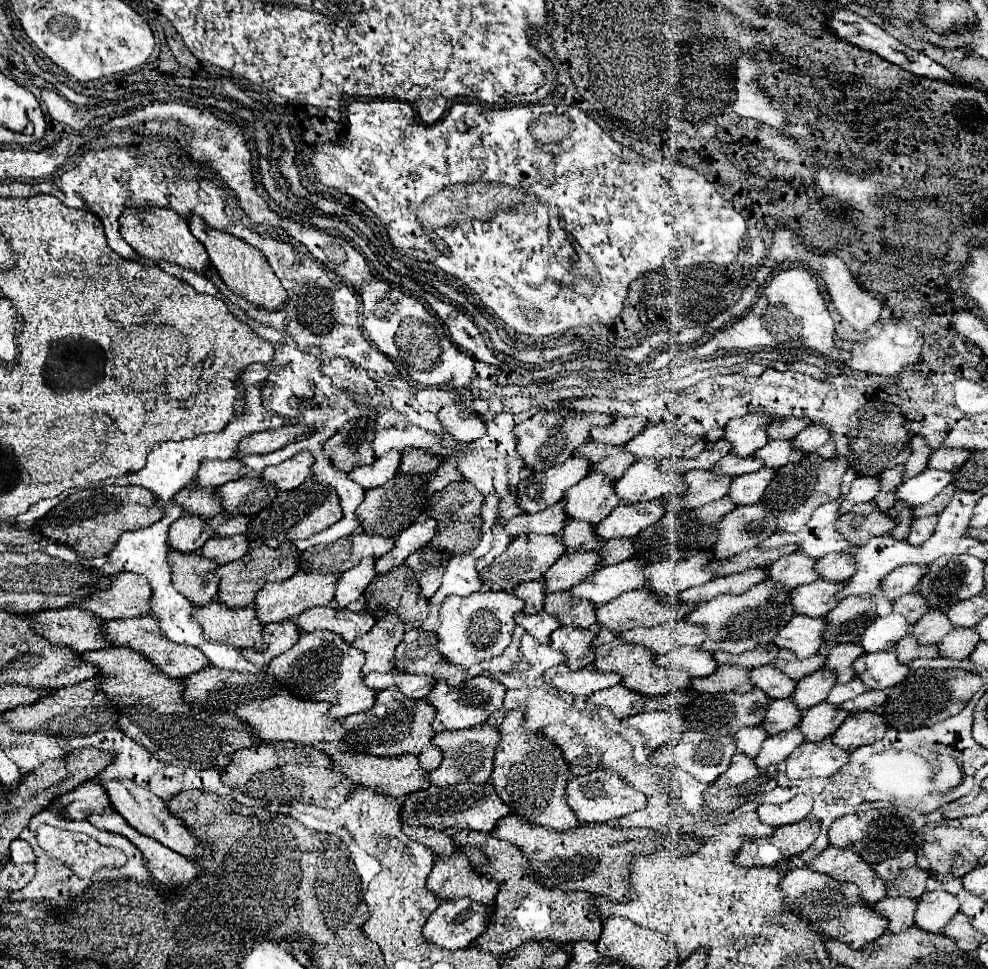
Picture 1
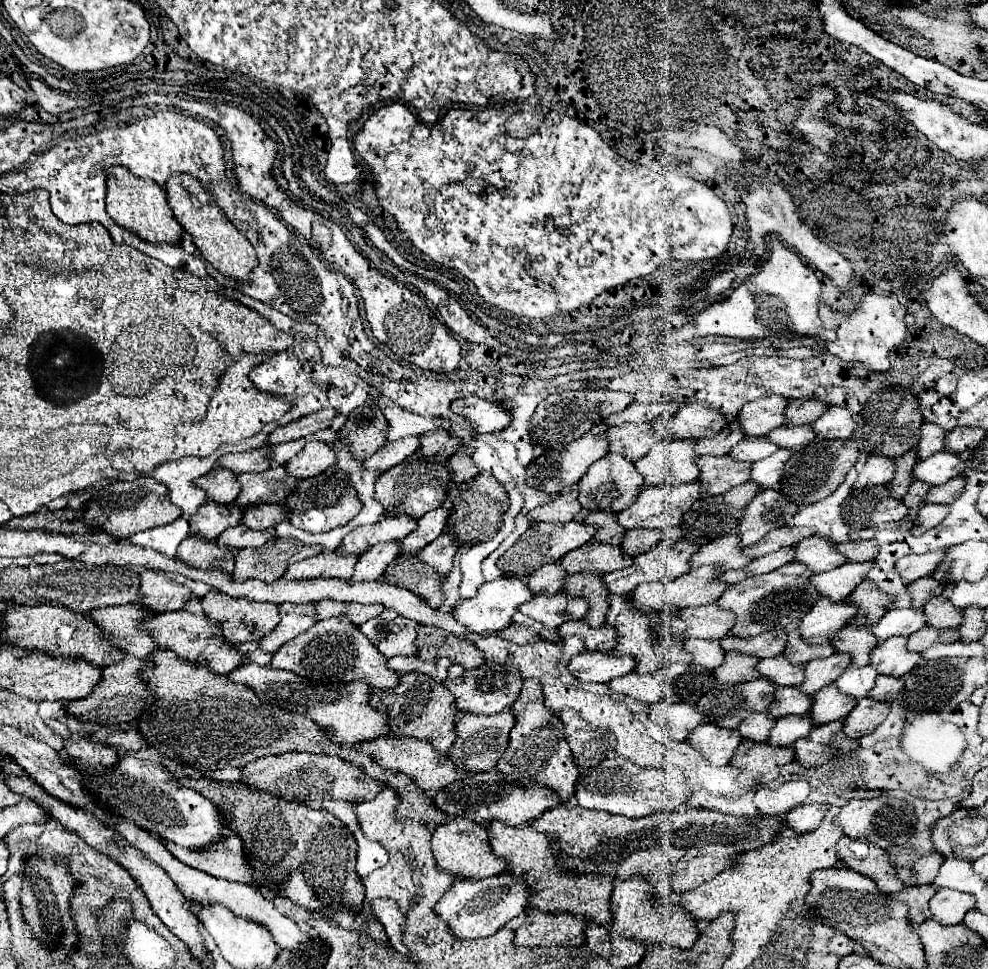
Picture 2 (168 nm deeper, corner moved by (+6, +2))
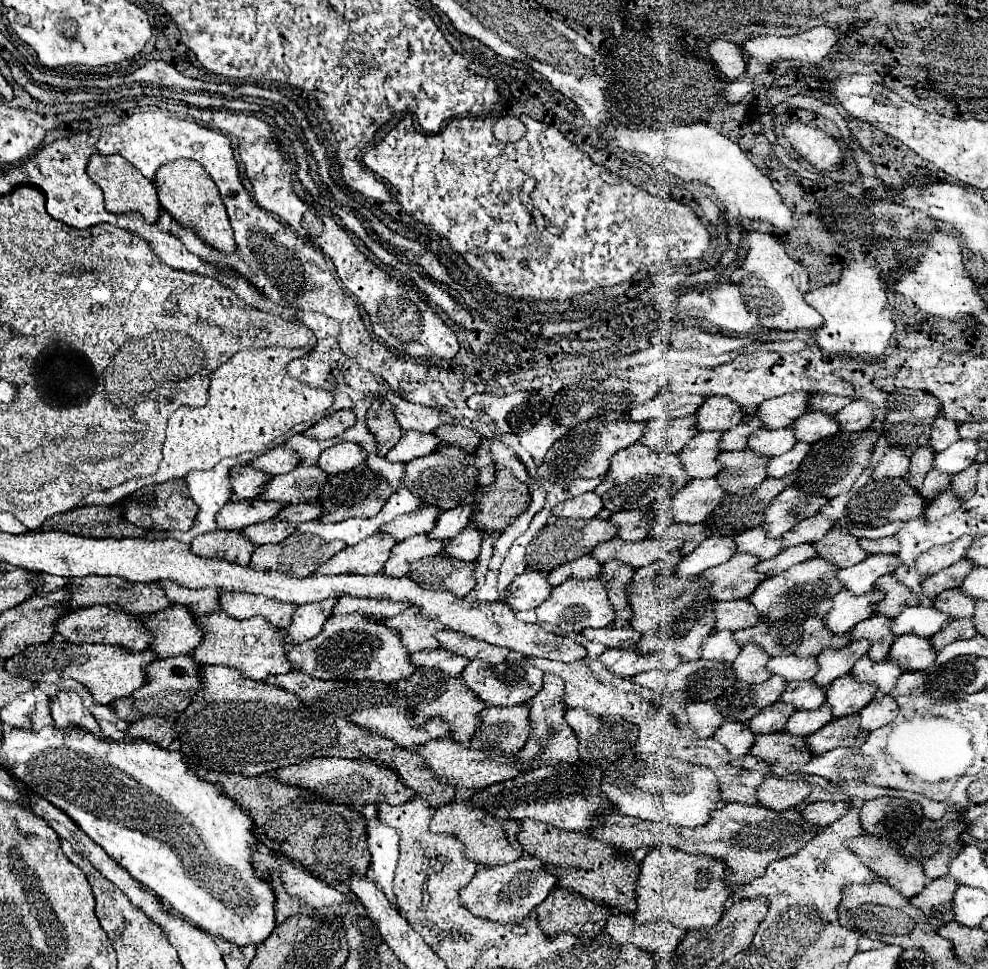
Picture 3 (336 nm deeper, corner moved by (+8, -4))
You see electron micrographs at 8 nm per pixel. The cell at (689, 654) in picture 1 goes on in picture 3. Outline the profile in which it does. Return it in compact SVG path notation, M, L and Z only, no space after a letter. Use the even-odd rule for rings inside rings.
M714 632L702 644L702 660L720 660L734 662L740 646L732 640L732 632Z

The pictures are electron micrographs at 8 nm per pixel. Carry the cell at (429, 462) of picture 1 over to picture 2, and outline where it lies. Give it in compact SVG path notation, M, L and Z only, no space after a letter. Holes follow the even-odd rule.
M434 430L434 432L424 432L420 436L420 454L424 458L434 458L434 460L448 460L458 448L462 446L460 438L452 436L448 430Z

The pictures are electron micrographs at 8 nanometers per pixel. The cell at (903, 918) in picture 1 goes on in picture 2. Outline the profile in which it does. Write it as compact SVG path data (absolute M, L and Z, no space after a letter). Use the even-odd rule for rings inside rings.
M934 884L908 886L902 892L892 894L892 898L900 900L900 902L908 902L908 906L910 906L910 922L912 924L922 924L924 920L932 918L930 910L928 910L928 902L936 894L936 890L938 888Z

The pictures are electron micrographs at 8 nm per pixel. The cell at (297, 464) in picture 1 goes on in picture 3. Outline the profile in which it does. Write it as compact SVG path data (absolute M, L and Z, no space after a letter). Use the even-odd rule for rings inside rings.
M340 442L332 448L326 448L320 456L318 456L318 468L322 468L326 474L338 474L338 472L348 472L352 468L356 468L358 464L362 464L364 460L364 452L358 444L352 442Z

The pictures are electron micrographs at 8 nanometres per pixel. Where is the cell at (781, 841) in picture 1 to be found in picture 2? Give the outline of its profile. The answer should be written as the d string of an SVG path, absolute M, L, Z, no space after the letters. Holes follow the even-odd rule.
M800 804L794 810L790 810L784 816L784 820L788 822L788 828L806 834L820 826L826 810L828 810L826 804Z

